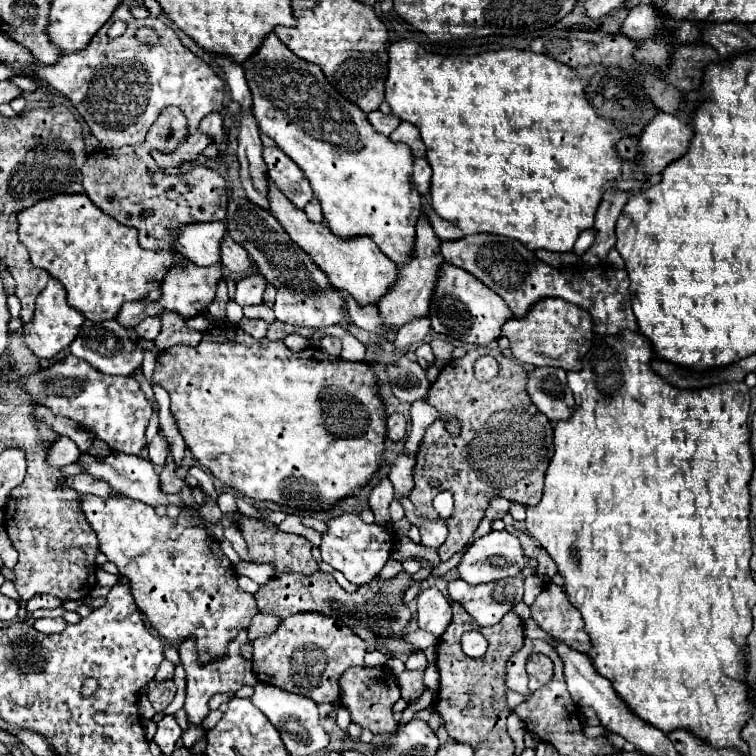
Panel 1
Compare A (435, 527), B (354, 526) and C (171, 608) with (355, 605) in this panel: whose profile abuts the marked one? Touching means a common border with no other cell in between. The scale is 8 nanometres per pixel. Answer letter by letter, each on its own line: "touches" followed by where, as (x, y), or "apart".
A: apart
B: touches (368, 582)
C: touches (256, 603)

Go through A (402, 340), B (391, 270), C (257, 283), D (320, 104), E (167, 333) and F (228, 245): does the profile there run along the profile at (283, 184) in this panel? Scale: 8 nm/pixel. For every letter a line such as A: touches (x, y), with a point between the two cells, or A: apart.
A: apart
B: touches (287, 198)
C: apart
D: touches (299, 168)
E: apart
F: apart

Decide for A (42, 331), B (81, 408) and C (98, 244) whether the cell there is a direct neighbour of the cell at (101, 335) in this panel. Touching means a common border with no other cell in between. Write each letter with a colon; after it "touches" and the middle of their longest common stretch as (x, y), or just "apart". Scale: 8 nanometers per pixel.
A: touches (78, 333)
B: touches (98, 368)
C: touches (100, 320)

